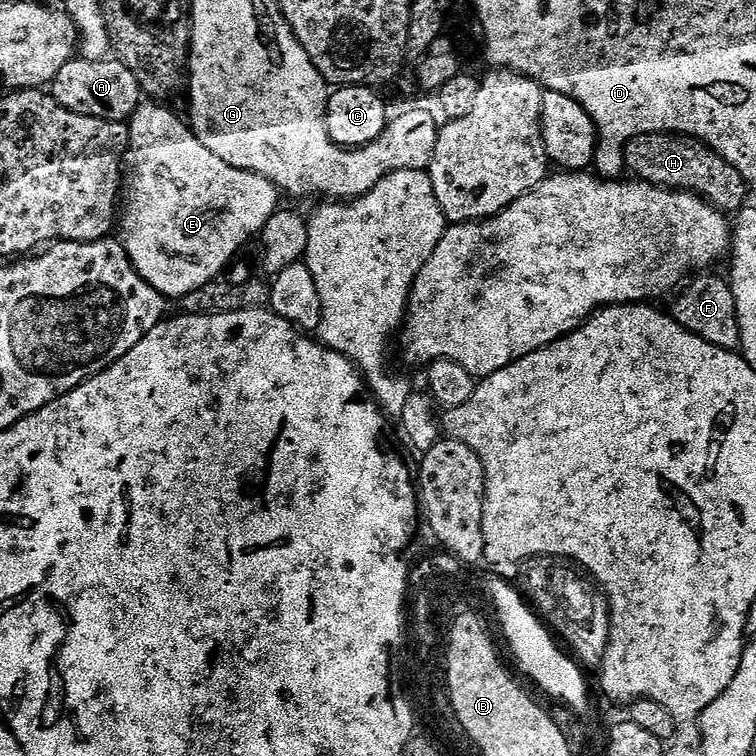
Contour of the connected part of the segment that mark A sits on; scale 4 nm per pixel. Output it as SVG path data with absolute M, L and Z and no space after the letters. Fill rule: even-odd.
M71 58L54 74L50 95L60 108L82 114L86 118L102 118L127 122L142 103L142 89L138 78L119 58L86 60ZM141 96L141 97L140 97Z

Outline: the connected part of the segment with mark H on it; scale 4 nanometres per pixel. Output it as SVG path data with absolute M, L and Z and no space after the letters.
M647 132L630 138L622 153L622 164L633 177L645 184L657 184L659 188L671 188L692 192L707 200L714 208L725 214L735 214L745 207L749 199L748 181L726 162L708 144L693 136L681 136L671 132Z

